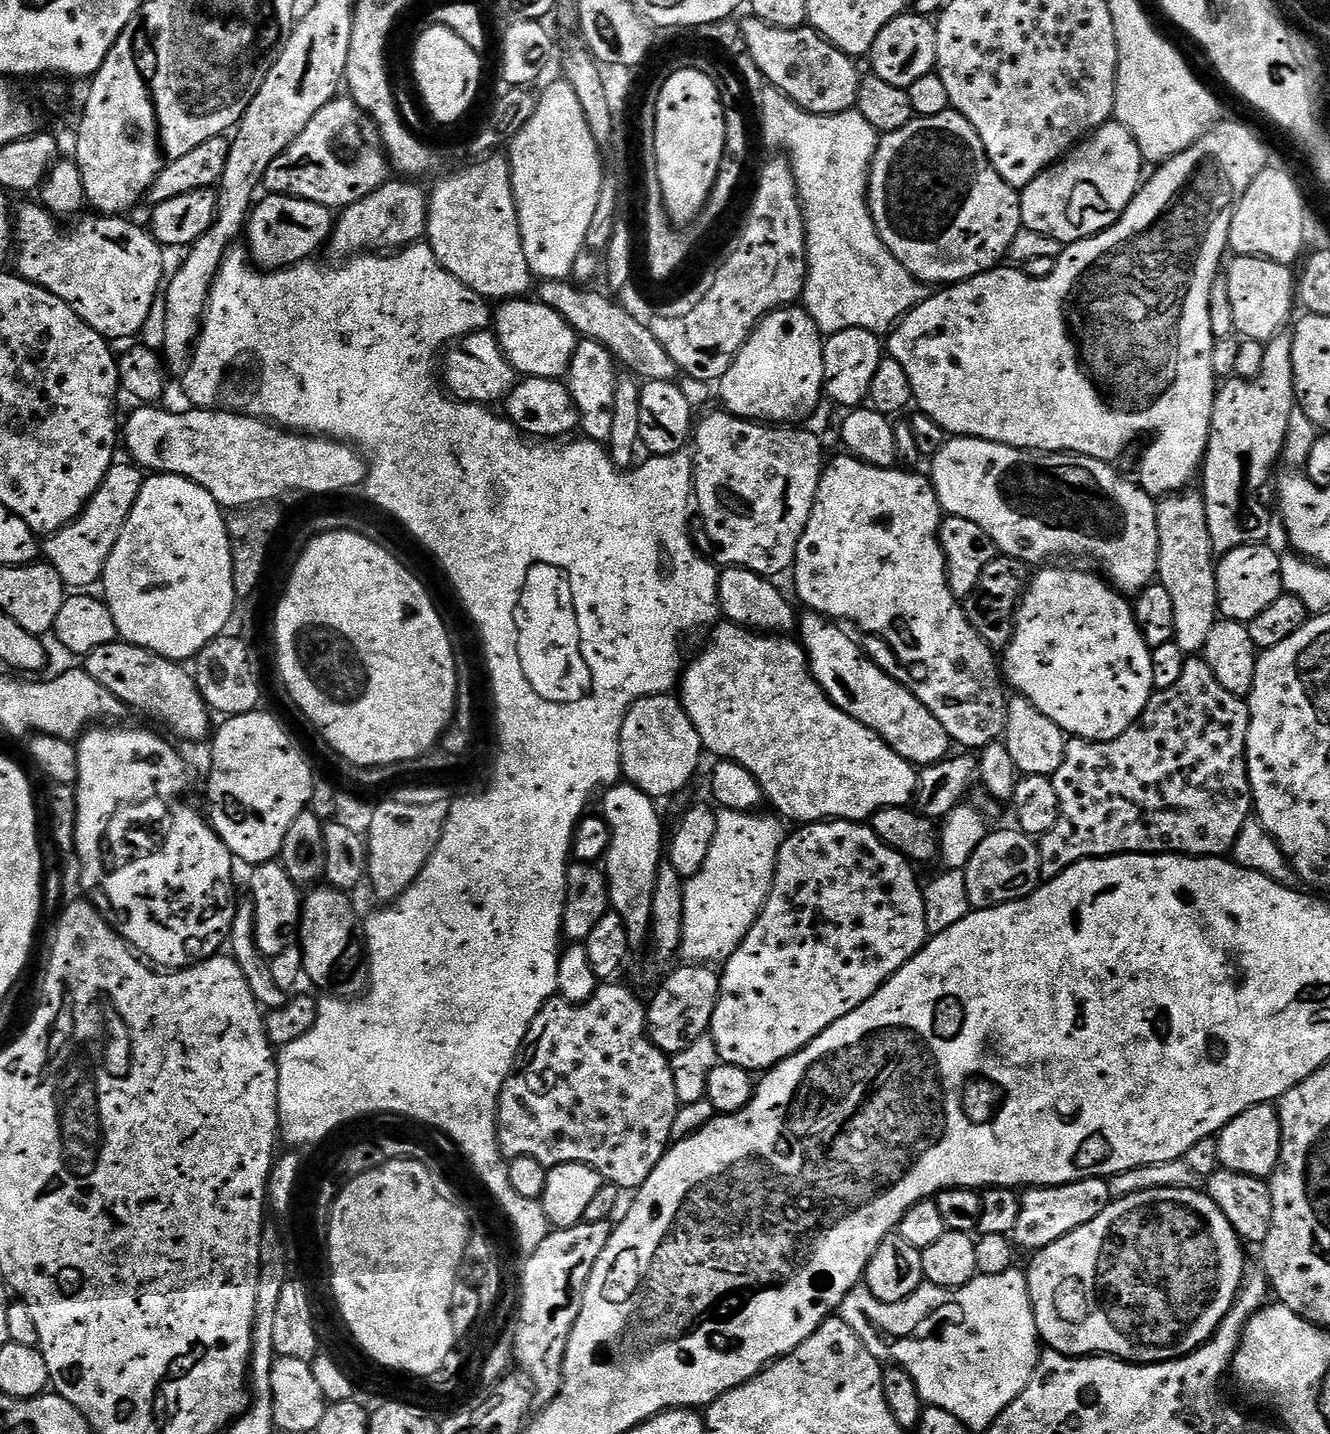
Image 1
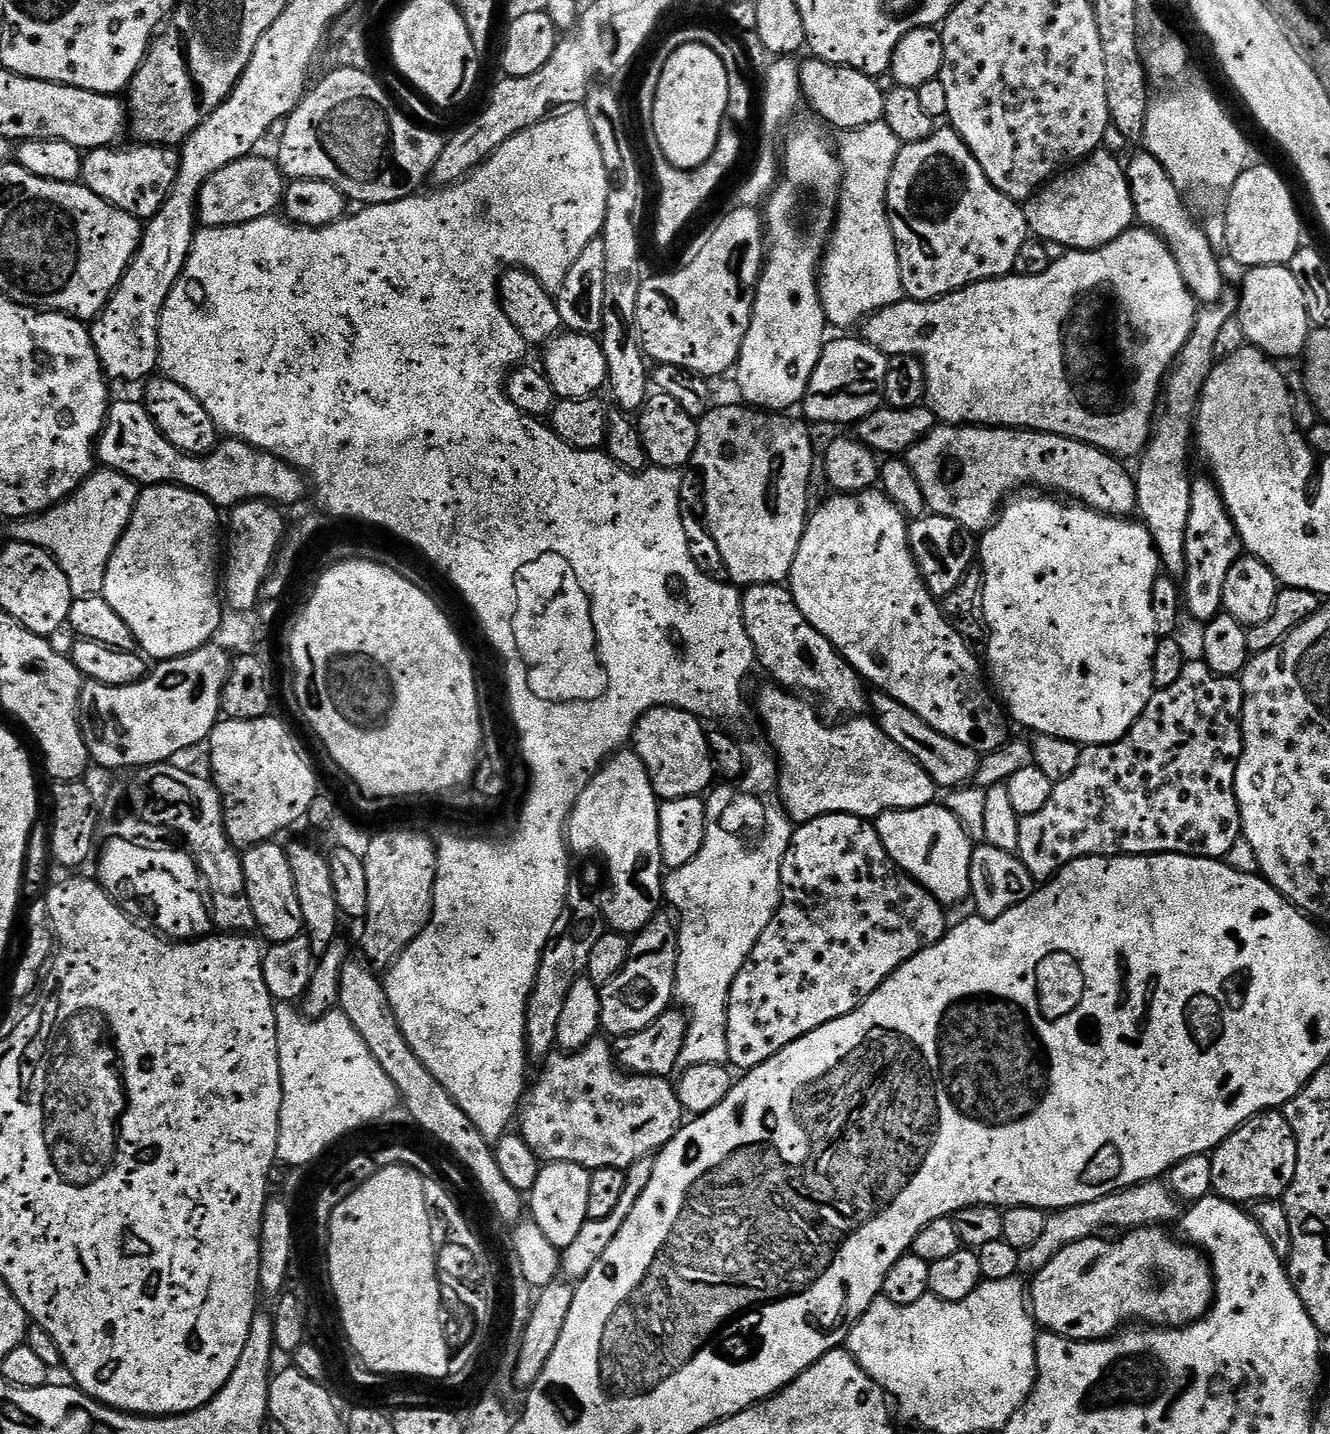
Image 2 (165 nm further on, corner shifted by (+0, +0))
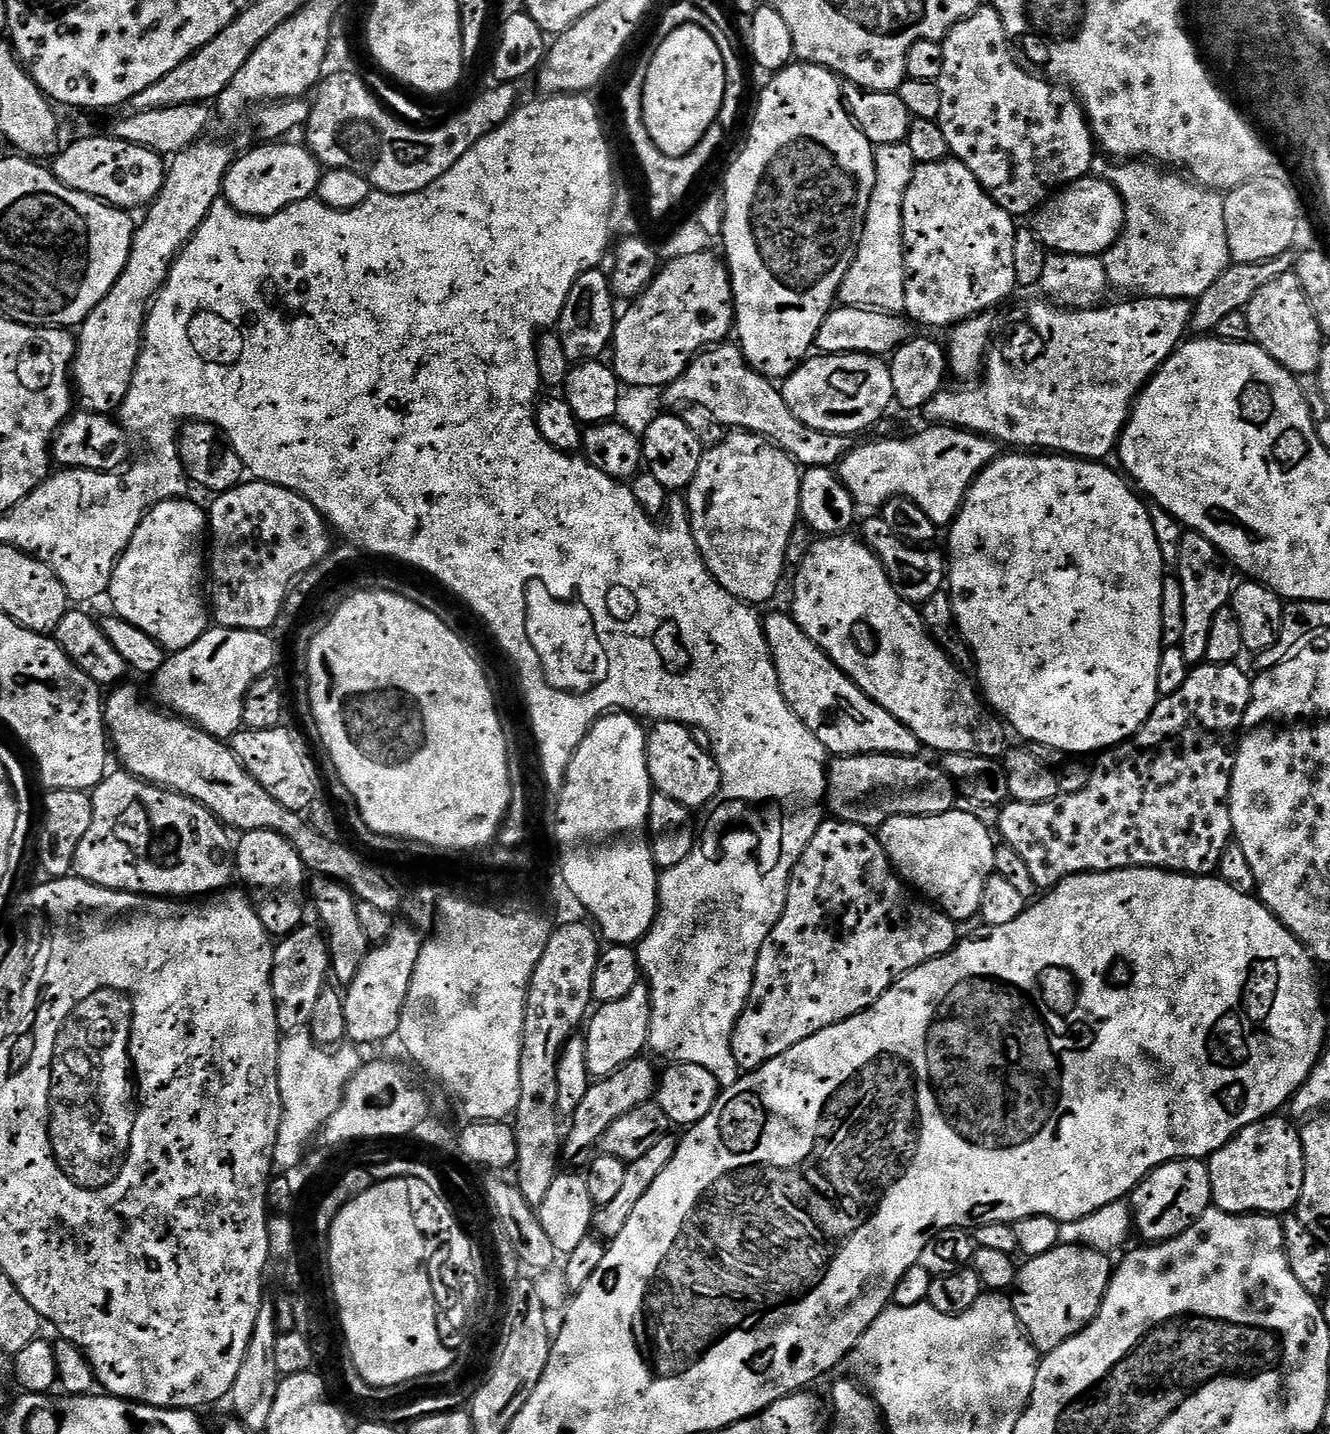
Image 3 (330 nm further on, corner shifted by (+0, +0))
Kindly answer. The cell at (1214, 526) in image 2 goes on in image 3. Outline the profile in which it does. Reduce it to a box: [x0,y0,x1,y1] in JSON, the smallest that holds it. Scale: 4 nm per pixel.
[1174,530,1238,666]

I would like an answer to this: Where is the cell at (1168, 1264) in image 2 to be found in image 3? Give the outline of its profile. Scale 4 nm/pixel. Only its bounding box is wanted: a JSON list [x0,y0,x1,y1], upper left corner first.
[1010,1244,1114,1353]

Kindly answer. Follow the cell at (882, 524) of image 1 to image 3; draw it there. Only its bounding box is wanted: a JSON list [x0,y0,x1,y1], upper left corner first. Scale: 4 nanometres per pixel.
[790,534,1010,757]

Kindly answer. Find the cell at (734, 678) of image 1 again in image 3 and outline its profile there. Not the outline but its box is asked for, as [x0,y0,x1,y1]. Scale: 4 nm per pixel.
[826,756,958,830]

